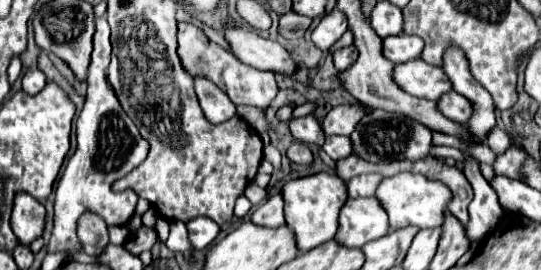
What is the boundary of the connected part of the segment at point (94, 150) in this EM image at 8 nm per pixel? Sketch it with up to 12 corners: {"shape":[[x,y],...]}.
{"shape":[[95,20],[77,150],[55,190],[49,252],[81,252],[85,212],[123,226],[133,190],[111,184],[149,154],[107,69],[110,26]]}

